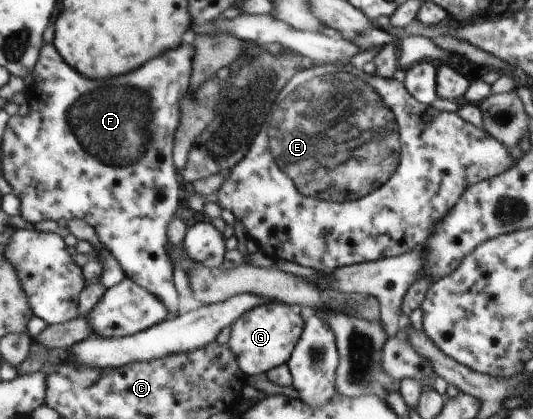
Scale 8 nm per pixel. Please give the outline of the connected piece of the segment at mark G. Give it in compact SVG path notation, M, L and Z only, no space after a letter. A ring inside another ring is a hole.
M267 300L266 303L247 310L232 323L230 340L226 345L231 351L236 351L236 355L240 355L239 367L246 377L267 374L291 360L304 323L300 313L296 313L290 305Z

